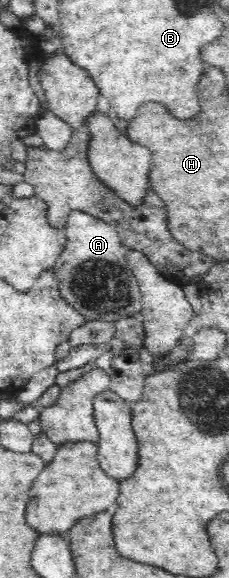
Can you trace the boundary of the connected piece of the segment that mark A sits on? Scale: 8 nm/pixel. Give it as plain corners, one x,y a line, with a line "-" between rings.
74,210
63,230
67,235
66,247
62,250
52,272
58,280
60,294
68,305
79,311
87,321
115,322
128,316
139,316
143,308
141,292
132,268
127,263
125,254
128,249
122,244
117,227
83,211

